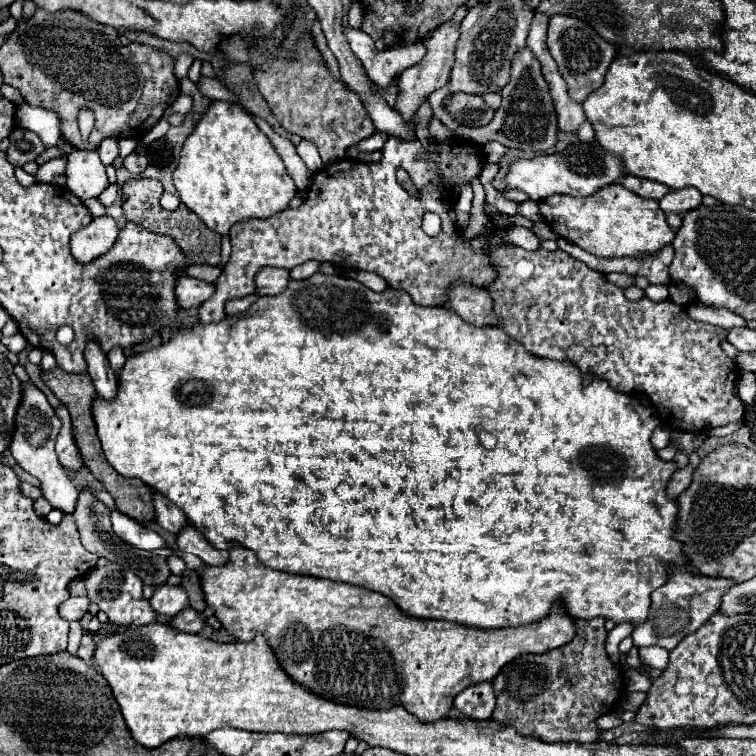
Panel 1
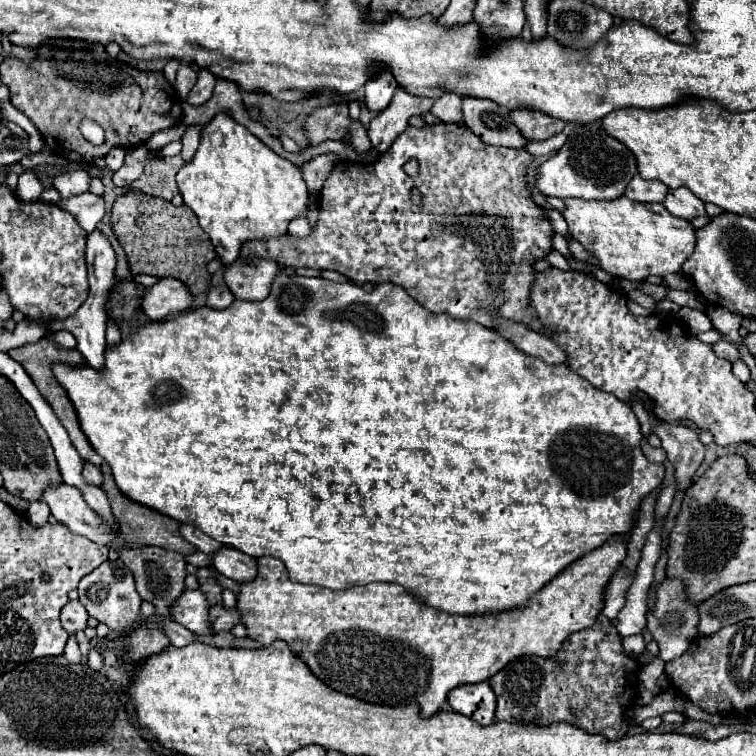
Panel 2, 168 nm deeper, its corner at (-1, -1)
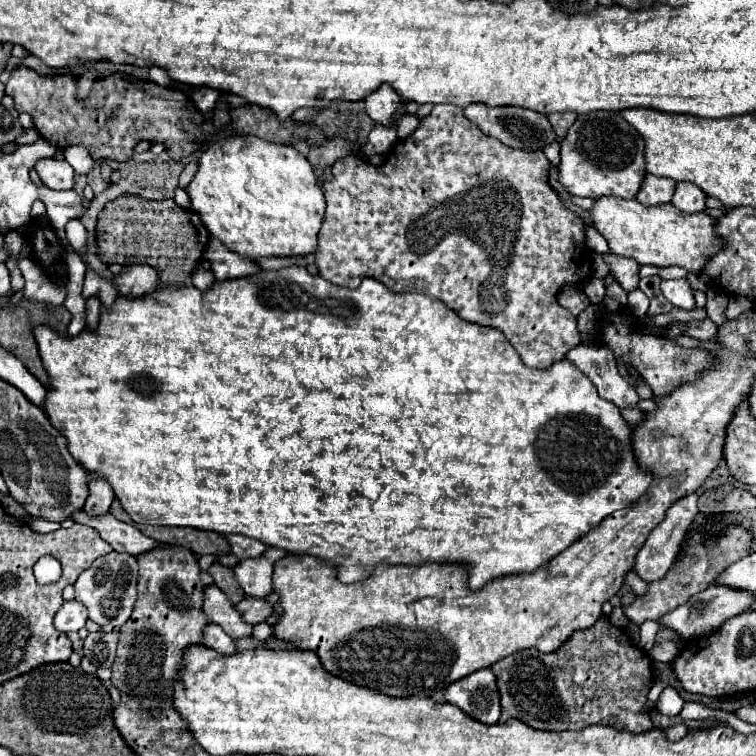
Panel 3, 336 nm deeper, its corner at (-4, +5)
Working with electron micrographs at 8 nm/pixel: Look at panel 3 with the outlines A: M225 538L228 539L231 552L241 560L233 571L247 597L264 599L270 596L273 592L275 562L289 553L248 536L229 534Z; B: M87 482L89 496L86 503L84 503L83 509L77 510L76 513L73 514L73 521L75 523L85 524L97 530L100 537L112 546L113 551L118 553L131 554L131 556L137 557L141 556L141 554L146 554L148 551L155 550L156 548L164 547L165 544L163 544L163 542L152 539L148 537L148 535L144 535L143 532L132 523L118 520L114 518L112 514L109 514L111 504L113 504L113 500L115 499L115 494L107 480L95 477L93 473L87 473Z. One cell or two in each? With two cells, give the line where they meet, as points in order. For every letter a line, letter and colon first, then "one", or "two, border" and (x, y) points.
A: two, border (269, 547), (259, 557), (247, 557), (241, 561)
B: two, border (83, 508), (92, 517), (108, 514)

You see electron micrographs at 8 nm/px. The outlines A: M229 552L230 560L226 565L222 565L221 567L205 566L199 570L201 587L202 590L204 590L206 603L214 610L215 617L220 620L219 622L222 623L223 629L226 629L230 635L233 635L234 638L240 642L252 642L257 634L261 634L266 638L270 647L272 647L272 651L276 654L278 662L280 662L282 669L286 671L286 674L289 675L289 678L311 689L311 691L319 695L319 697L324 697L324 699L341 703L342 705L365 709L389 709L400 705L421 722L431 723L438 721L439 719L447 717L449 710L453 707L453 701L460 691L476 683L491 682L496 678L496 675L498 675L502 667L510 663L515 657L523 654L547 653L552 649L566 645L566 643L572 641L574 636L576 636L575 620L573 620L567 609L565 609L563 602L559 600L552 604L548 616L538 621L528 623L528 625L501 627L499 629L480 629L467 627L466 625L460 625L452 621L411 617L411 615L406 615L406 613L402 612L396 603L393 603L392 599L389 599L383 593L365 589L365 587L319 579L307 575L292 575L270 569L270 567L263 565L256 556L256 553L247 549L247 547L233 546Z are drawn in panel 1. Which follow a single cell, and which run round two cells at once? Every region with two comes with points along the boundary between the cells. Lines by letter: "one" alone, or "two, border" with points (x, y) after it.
A: one

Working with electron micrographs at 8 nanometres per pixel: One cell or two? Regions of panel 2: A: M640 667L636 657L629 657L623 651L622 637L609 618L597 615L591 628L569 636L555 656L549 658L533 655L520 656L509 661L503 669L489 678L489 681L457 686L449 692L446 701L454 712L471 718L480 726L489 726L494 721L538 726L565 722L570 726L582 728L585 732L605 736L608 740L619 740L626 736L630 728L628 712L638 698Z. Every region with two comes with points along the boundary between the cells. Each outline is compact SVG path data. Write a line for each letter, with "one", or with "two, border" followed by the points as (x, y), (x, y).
A: two, border (488, 681), (495, 697), (495, 720)

